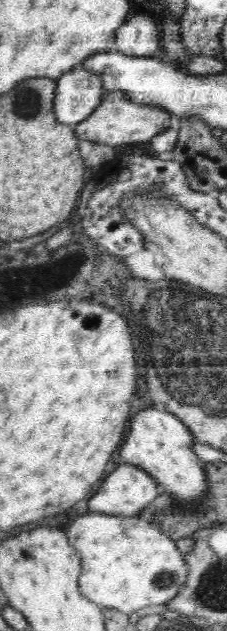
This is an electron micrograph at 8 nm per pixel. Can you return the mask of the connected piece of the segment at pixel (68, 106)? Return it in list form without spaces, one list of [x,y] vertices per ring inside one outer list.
[[[82,63],[74,66],[69,72],[63,73],[56,79],[56,91],[54,94],[54,113],[59,122],[74,127],[78,122],[85,120],[101,104],[105,98],[100,78],[83,68]]]

